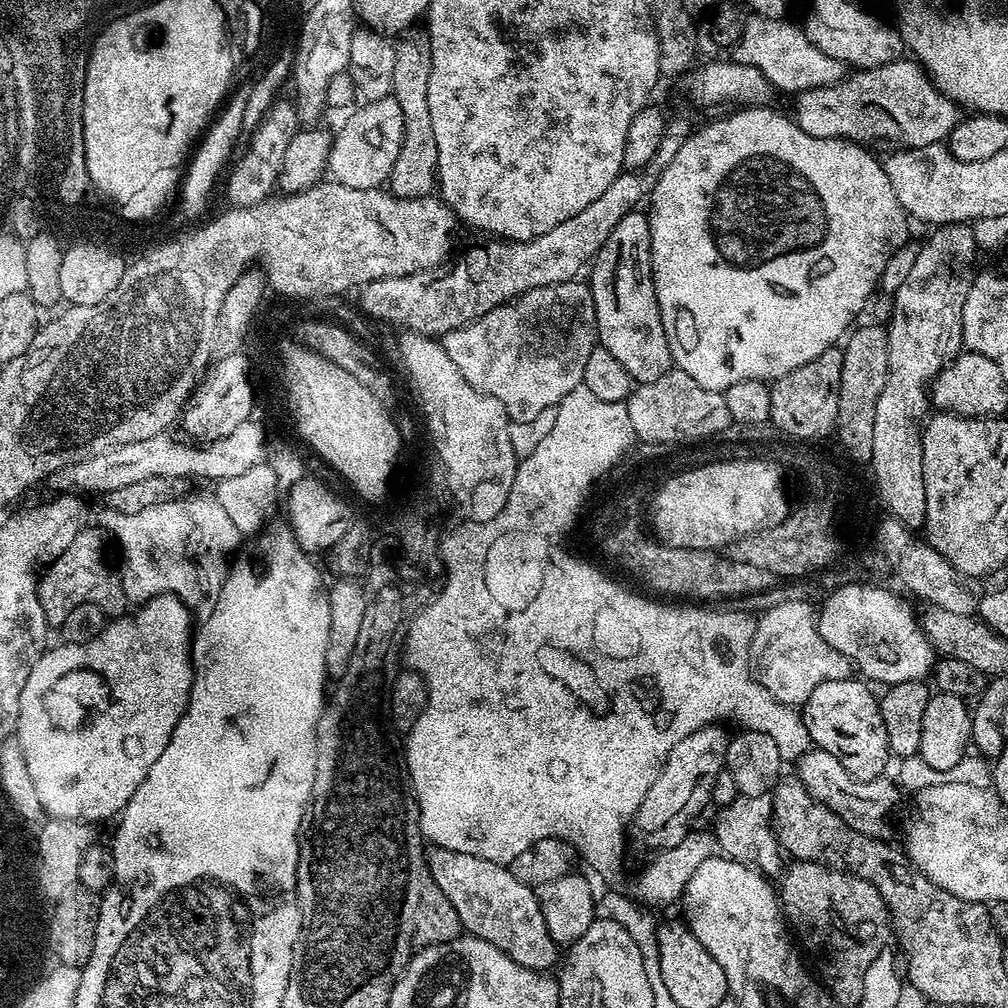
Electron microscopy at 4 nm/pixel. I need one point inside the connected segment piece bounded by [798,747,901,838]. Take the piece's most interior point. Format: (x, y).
(867, 805)

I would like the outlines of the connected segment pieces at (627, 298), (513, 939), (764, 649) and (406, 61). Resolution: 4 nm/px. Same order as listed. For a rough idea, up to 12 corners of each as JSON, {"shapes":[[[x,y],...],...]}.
{"shapes":[[[647,215],[591,265],[596,335],[637,385],[673,371]],[[429,847],[467,935],[544,974],[558,945],[511,867]],[[784,600],[759,617],[759,683],[803,706],[849,675],[817,609]],[[396,44],[391,97],[404,145],[390,177],[401,200],[432,196],[438,146],[430,118],[432,46]]]}

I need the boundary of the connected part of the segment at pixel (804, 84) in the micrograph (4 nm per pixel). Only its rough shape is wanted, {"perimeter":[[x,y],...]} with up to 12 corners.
{"perimeter":[[753,15],[735,59],[791,94],[829,88],[846,65],[803,27]]}

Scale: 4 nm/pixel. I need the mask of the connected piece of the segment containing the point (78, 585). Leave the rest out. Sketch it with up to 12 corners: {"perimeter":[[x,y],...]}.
{"perimeter":[[85,530],[39,577],[49,625],[96,604],[109,617],[130,601],[108,569],[104,540]]}

